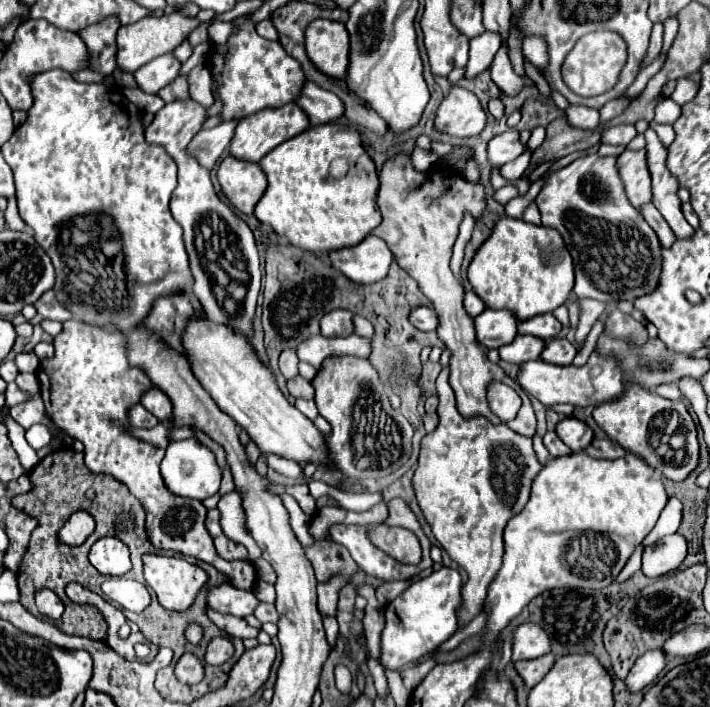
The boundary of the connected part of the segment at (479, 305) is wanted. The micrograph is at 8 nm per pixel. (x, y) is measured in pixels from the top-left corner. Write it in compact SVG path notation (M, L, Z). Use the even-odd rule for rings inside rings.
M467 291L465 297L463 297L463 307L465 311L471 315L471 317L477 317L479 313L485 311L485 303L473 293L473 291Z

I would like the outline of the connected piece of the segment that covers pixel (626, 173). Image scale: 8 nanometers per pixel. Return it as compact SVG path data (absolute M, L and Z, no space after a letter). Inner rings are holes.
M625 149L617 157L617 167L619 167L619 175L621 175L621 181L625 185L631 205L635 209L641 209L647 203L653 203L651 175L647 173L645 149L641 149L641 151Z

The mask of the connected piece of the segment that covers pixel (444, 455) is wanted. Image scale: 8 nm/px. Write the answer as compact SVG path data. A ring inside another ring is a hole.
M446 366L437 377L439 425L421 441L413 489L435 539L469 575L463 585L463 625L467 625L467 621L479 615L487 585L495 571L499 571L503 529L527 505L531 483L543 465L529 437L519 435L507 425L493 425L487 417L461 417L449 387L449 373Z

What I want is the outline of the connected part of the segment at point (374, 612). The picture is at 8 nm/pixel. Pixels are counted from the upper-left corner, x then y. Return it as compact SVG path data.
M365 585L365 587L359 589L359 593L367 599L367 607L365 607L365 615L363 615L367 653L371 653L373 659L381 663L381 631L383 631L383 627L385 627L383 605L375 599L373 587Z

